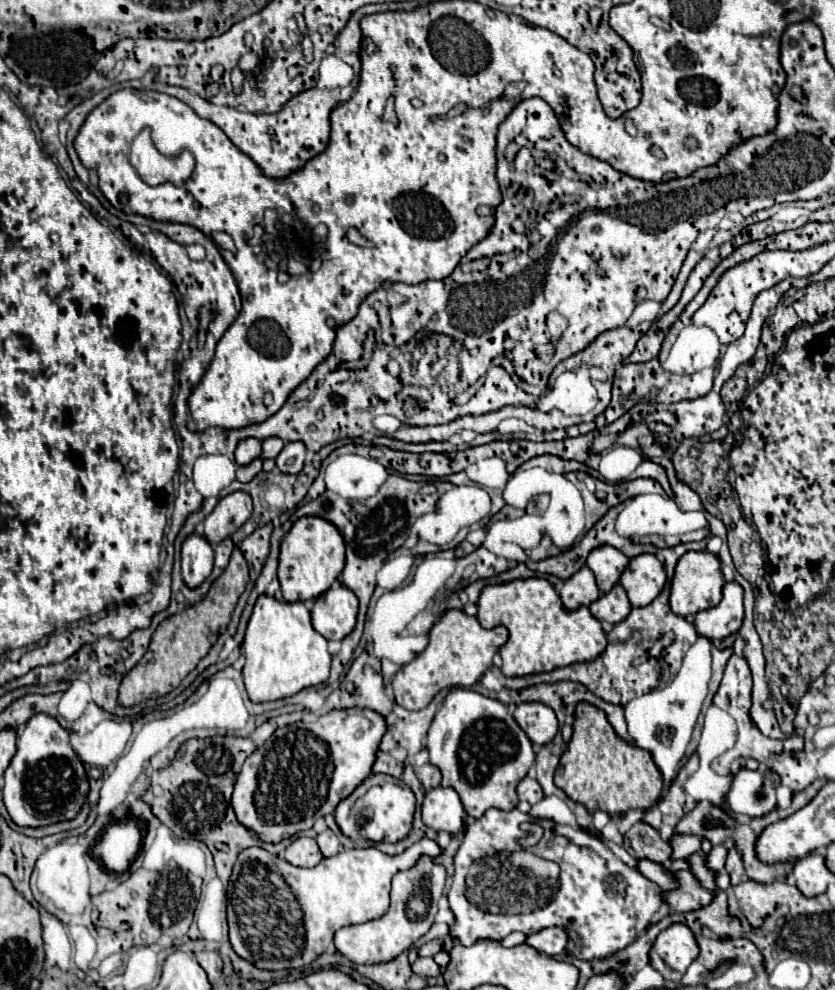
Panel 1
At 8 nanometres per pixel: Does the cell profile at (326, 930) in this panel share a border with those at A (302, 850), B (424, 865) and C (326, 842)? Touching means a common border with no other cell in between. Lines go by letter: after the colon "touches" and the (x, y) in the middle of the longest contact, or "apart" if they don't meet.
A: touches (301, 866)
B: touches (389, 893)
C: touches (333, 854)

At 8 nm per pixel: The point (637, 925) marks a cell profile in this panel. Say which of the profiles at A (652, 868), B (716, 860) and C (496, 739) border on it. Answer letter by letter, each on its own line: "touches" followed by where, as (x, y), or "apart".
A: touches (648, 879)
B: apart
C: touches (491, 808)

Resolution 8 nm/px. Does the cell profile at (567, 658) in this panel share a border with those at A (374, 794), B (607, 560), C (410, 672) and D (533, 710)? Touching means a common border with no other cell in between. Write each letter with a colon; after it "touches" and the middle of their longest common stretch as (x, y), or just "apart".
A: apart
B: apart
C: touches (492, 627)
D: apart

